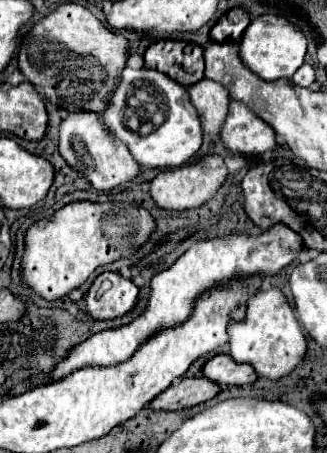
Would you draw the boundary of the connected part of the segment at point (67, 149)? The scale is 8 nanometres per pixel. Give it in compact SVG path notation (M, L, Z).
M69 113L59 131L59 153L61 157L89 179L97 191L111 191L113 187L135 179L141 173L141 165L133 159L125 143L121 143L101 121L97 113Z

